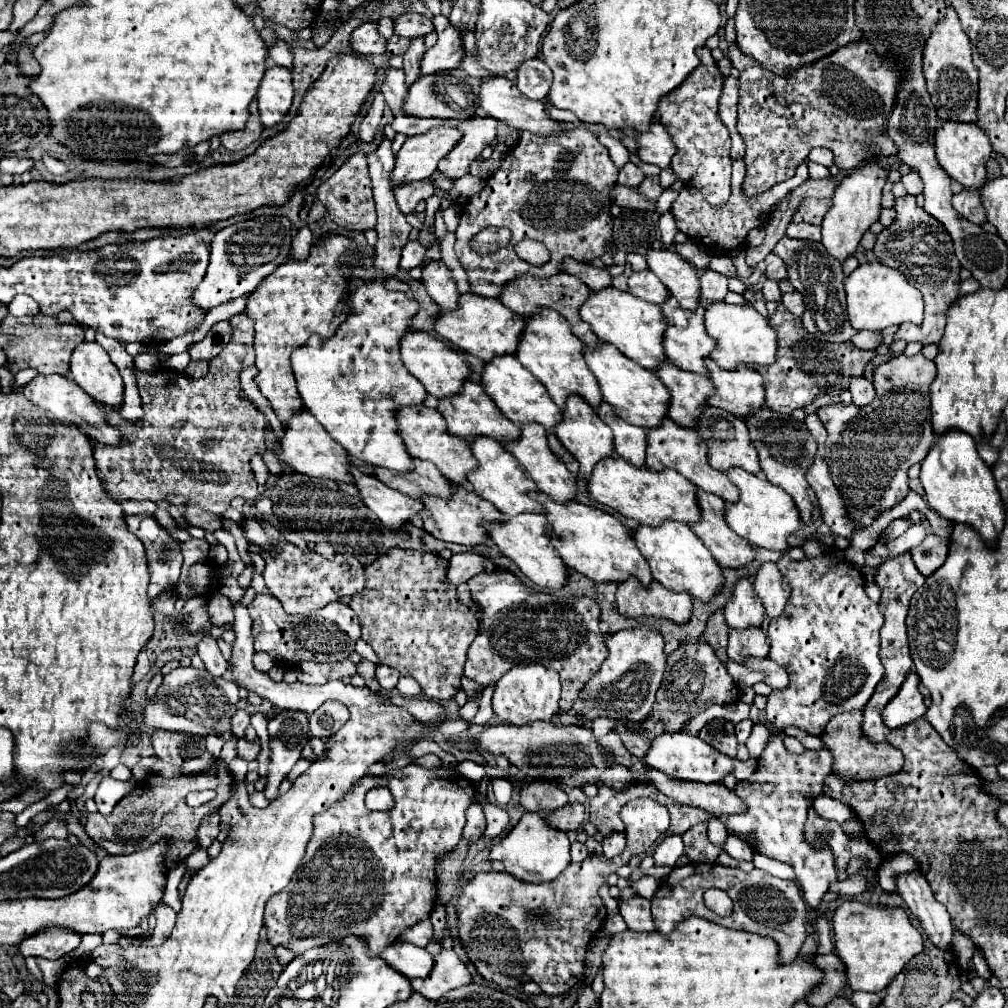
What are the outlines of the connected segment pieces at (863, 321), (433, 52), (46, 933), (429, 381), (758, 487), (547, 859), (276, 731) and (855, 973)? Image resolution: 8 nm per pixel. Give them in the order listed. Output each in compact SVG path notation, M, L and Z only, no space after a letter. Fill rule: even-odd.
M879 261L859 265L845 279L845 293L847 293L849 323L857 331L861 329L881 331L889 325L901 325L905 321L909 323L923 321L923 299L921 299L919 289L909 285L907 279L899 271L885 267Z
M437 15L431 21L437 23L439 41L433 49L429 49L423 55L421 75L429 75L435 71L443 71L443 69L457 69L465 57L463 39L457 27L453 27L445 15Z
M43 929L43 933L35 933L35 937L27 937L19 947L23 957L45 957L45 959L61 959L75 951L81 943L79 933L71 933L71 929Z
M411 331L403 337L401 359L403 359L405 367L411 369L411 373L425 385L429 395L433 395L437 399L453 397L455 393L461 393L463 381L469 381L469 375L471 375L469 361L461 353L457 353L447 343L431 337L429 333L423 333L423 331Z
M729 469L727 477L737 485L741 491L741 497L737 503L725 503L725 521L727 525L743 539L757 547L773 549L773 551L785 551L787 549L787 537L797 533L801 529L801 517L797 511L797 505L791 495L783 493L783 489L771 485L765 477L751 475L743 469Z
M525 813L521 821L503 837L497 845L493 845L489 861L499 859L505 865L505 871L519 881L525 883L543 883L553 881L569 863L569 837L563 831L549 827L537 813Z
M279 711L279 715L275 719L269 721L269 771L267 771L267 785L265 785L265 799L273 801L275 797L279 797L279 785L281 781L289 775L289 771L293 769L293 765L299 761L303 747L309 741L309 721L305 713L299 711Z
M845 901L833 917L833 933L835 951L845 961L843 965L847 969L847 983L851 991L883 991L903 969L903 965L923 951L921 933L911 927L903 909L871 907L869 911L849 913L849 901Z

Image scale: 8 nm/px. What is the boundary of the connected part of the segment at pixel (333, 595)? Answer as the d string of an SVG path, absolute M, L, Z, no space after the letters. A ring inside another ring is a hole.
M319 555L319 563L305 563L305 567L307 565L309 569L303 569L303 563L271 563L269 557L265 559L265 585L269 587L271 595L279 599L285 613L307 615L315 609L325 607L327 603L339 601L341 597L353 597L355 593L363 591L365 571L353 555L337 555L333 561Z

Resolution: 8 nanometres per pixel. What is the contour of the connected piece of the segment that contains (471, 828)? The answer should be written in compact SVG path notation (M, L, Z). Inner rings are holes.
M473 803L467 809L467 825L463 829L463 837L469 841L477 841L485 831L485 815L479 803Z

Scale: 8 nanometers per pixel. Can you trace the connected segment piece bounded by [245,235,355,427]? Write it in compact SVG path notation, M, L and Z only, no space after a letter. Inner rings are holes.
M327 235L311 249L311 255L305 261L293 259L279 265L279 269L261 281L255 293L247 299L245 313L255 321L255 365L259 369L255 383L271 401L273 411L285 427L291 415L303 409L291 371L293 349L305 345L311 335L319 335L321 339L333 337L335 329L347 319L347 273L353 267L343 265L345 259L355 261L351 239L343 235Z

